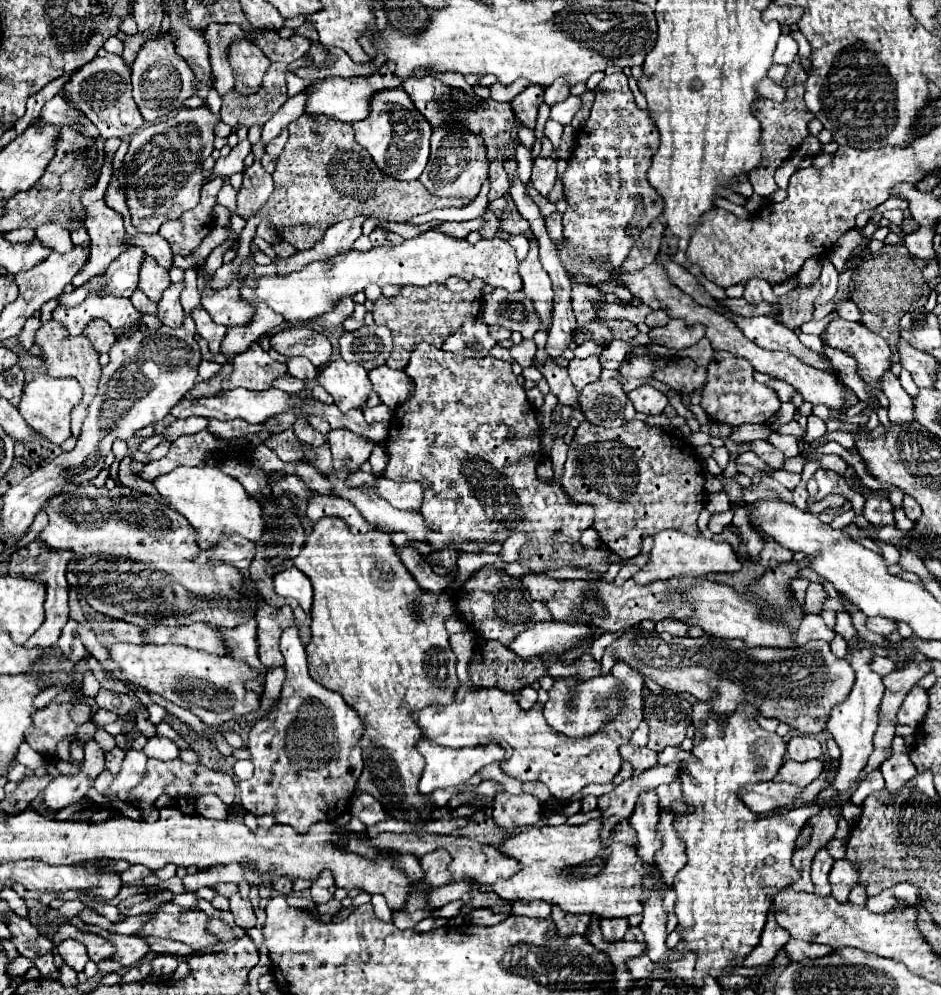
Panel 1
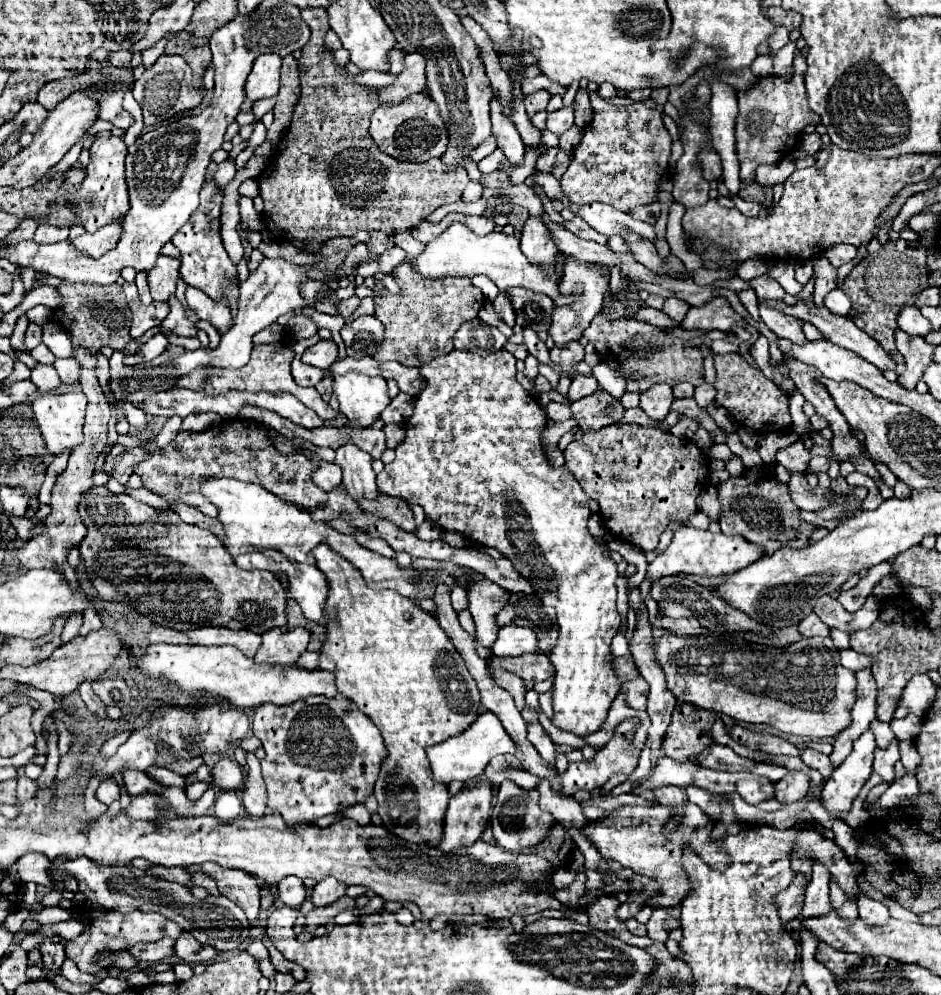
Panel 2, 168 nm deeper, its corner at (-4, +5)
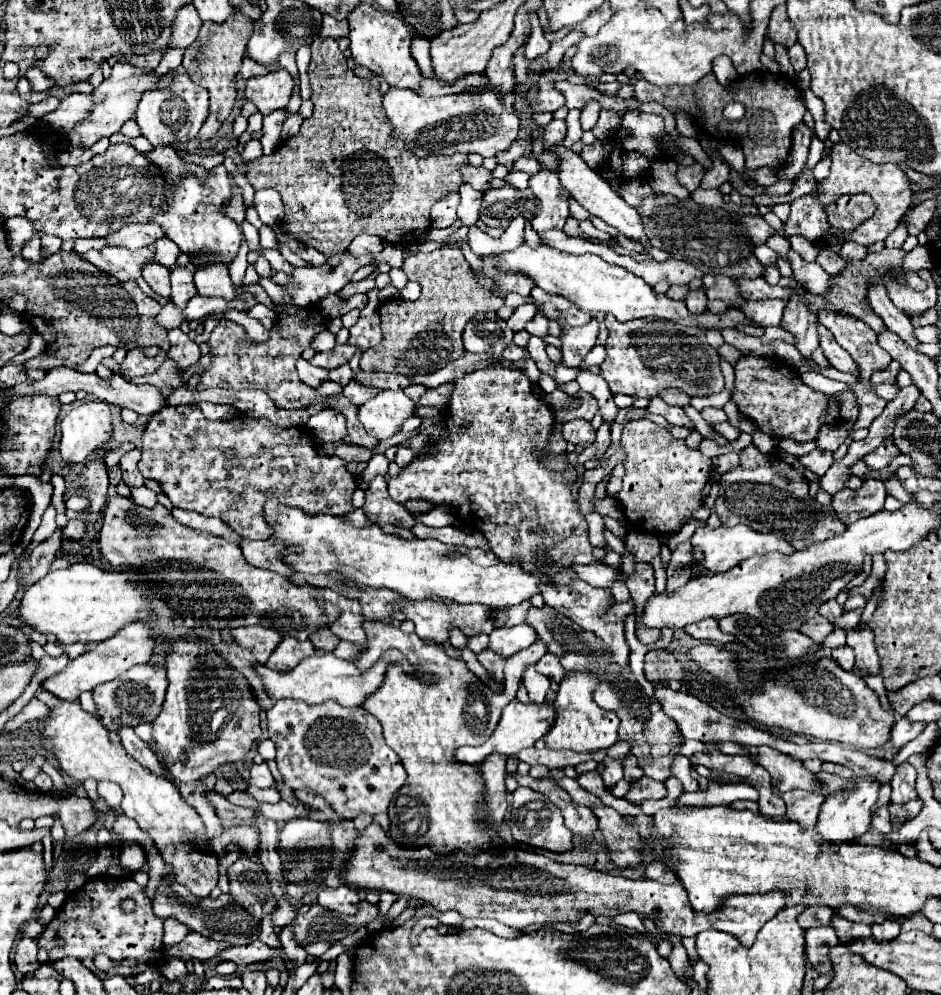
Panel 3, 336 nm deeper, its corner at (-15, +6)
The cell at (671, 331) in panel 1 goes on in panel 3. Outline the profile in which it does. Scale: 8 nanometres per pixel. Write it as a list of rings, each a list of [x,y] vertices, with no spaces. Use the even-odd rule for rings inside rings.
[[[769,299],[769,301],[749,301],[741,311],[753,319],[753,323],[759,323],[763,327],[779,325],[783,317],[783,305],[787,305],[787,299]]]

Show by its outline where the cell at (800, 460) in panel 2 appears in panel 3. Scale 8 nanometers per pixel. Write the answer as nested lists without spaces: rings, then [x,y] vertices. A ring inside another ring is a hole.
[[[815,449],[811,451],[809,455],[803,455],[799,457],[801,465],[805,465],[807,469],[811,469],[815,475],[825,475],[827,469],[831,467],[833,463],[833,453],[831,451],[825,451],[825,449]]]

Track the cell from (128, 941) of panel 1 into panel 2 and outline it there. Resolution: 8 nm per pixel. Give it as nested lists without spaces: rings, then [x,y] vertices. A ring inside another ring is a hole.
[[[164,938],[164,940],[158,940],[158,942],[140,942],[140,944],[134,944],[130,950],[128,950],[136,960],[148,964],[148,962],[160,962],[168,956],[174,954],[174,940],[172,938]]]

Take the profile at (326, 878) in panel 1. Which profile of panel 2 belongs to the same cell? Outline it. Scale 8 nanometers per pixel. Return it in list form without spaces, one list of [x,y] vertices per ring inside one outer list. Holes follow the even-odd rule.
[[[324,878],[324,880],[320,880],[316,886],[314,886],[314,890],[312,890],[312,902],[314,902],[314,906],[326,906],[326,904],[332,904],[332,902],[336,902],[340,896],[344,896],[346,894],[346,886],[344,884],[340,884],[336,878]]]

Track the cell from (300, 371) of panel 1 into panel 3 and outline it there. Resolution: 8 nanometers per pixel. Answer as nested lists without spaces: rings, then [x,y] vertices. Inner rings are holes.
[[[299,359],[299,363],[297,363],[297,373],[299,373],[299,379],[301,379],[305,385],[309,385],[309,387],[319,387],[323,381],[327,381],[327,375],[329,375],[327,369],[315,367],[315,365],[311,365],[311,363],[305,361],[305,359]]]

